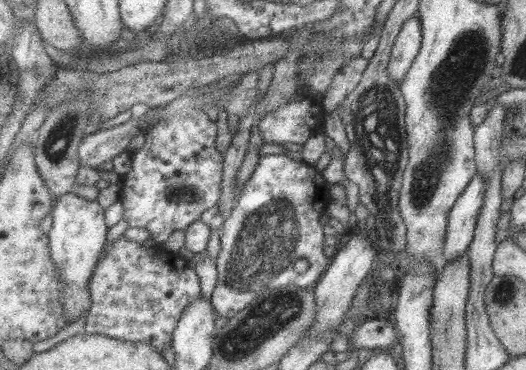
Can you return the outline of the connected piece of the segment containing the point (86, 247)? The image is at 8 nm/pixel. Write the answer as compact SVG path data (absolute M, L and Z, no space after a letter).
M68 192L56 202L53 216L55 224L50 226L48 234L51 238L54 262L62 270L64 294L66 294L63 308L66 310L68 320L76 322L82 314L86 314L94 306L91 283L101 262L100 257L107 250L108 230L110 230L110 225L107 223L107 209L103 208L98 200L87 200L74 192Z

